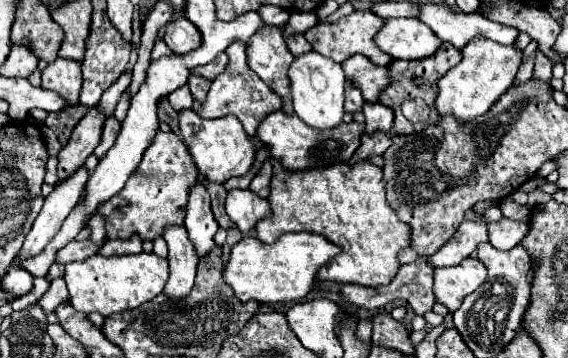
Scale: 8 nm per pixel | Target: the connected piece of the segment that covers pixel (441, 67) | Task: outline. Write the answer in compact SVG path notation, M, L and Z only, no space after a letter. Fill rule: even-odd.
M443 41L441 47L439 47L433 55L429 55L429 57L415 59L415 61L401 61L401 59L397 59L397 61L393 61L393 63L389 65L389 85L385 87L385 91L381 91L379 103L387 105L389 109L395 111L395 123L393 123L393 133L395 133L395 135L417 133L417 131L423 131L425 127L429 127L429 125L433 125L433 123L439 121L439 115L437 115L437 111L435 111L435 107L433 107L435 97L437 97L437 93L439 93L437 81L439 81L451 67L455 67L461 59L463 59L463 57L461 57L461 51L455 49L451 43ZM417 81L419 81L419 83L417 83ZM415 97L423 99L423 101L431 107L431 117L429 117L427 123L417 123L417 125L415 125L415 123L407 121L405 115L401 113L401 103L407 101L407 99L415 99Z

